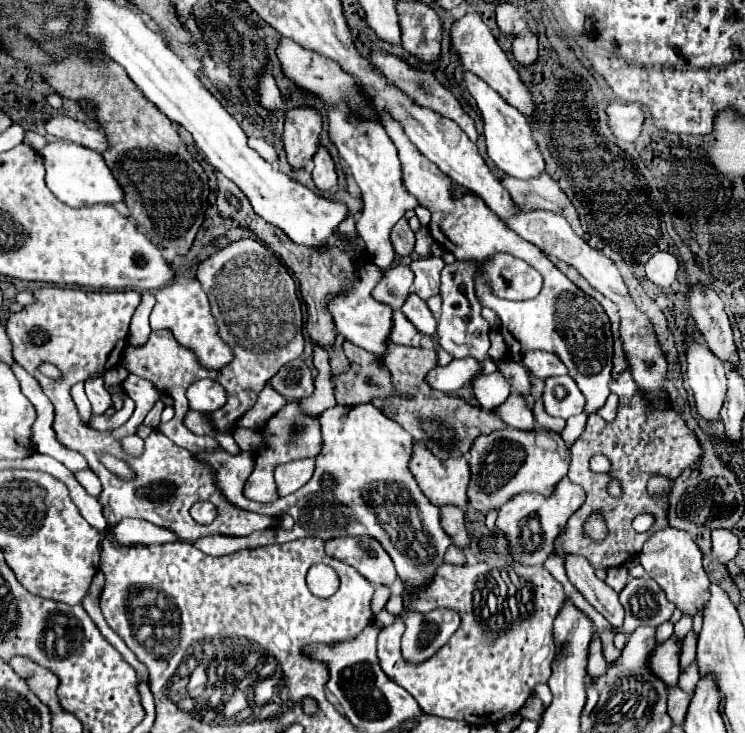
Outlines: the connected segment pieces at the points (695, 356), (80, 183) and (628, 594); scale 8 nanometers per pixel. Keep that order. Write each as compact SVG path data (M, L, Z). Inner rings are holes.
M703 344L687 348L687 378L695 396L695 408L709 424L721 420L721 408L727 394L725 366Z
M55 140L55 142L47 142L47 146L39 154L47 170L45 182L61 202L79 208L79 206L91 206L99 202L113 204L123 200L123 192L99 152L67 140Z
M629 578L627 586L619 592L619 602L625 610L625 626L627 632L633 632L637 626L659 626L667 622L675 610L671 602L667 602L661 586L653 578Z

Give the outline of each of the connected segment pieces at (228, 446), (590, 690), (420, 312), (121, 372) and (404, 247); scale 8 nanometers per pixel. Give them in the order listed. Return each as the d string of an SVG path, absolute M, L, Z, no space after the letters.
M217 434L217 442L221 442L221 448L227 450L229 454L239 454L241 452L231 434Z
M592 682L586 690L586 704L583 708L587 715L591 715L593 708L595 708L599 699L599 690L597 687L597 682Z
M411 294L411 298L407 298L407 302L403 304L401 312L407 316L407 320L423 334L423 336L433 336L437 330L437 320L433 318L431 310L427 308L427 304L417 296Z
M121 365L107 370L103 374L105 389L114 384L121 384L128 375L127 370L125 370Z
M401 218L391 230L391 242L399 256L411 256L415 248L415 232L409 228L407 218Z

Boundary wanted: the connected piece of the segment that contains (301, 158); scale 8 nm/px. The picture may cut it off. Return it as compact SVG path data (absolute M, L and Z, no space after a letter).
M291 108L285 114L283 144L293 168L303 168L305 160L315 154L321 128L323 120L315 108Z

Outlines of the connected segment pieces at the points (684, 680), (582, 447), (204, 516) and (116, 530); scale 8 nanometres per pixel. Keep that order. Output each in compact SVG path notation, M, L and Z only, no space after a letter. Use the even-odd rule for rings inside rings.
M695 662L683 672L683 676L679 676L679 686L681 686L681 690L685 692L685 694L689 694L689 696L693 696L695 694L695 686L697 686L697 682L699 682L699 674L697 674L697 670L695 670Z
M623 370L619 374L619 378L611 382L611 392L619 396L619 408L617 408L615 420L607 422L601 416L589 416L585 432L571 446L569 480L579 484L585 490L587 500L575 512L575 516L567 522L567 528L561 534L561 548L569 554L585 556L593 568L625 564L631 556L639 554L643 542L651 536L651 532L655 528L667 526L667 506L659 500L655 502L647 494L647 490L645 490L647 478L657 472L661 472L663 476L677 478L677 474L683 468L687 468L701 456L701 448L699 448L695 434L679 418L679 414L675 414L671 408L665 412L651 410L647 400L639 394L639 390L635 390L629 370ZM593 454L605 454L609 458L609 462L611 462L609 472L597 474L589 468L589 460ZM611 478L619 478L623 482L623 498L619 498L619 500L611 498L607 494L607 482ZM597 508L603 510L603 516L605 516L605 522L609 528L609 536L603 542L579 542L579 540L583 540L583 522L585 522L587 514L591 514ZM643 512L653 512L655 524L649 532L639 534L633 530L631 522L635 516L639 516Z
M197 502L191 506L191 516L197 524L211 524L213 516L217 516L217 509L211 502Z
M123 518L117 526L113 526L113 538L121 546L151 546L151 544L165 544L165 542L179 542L181 538L163 528L155 526L147 520L135 520L135 518Z

